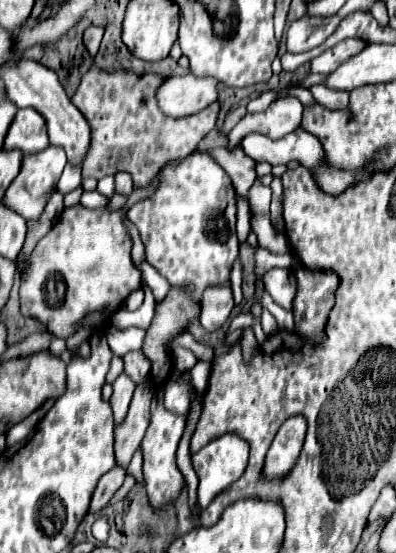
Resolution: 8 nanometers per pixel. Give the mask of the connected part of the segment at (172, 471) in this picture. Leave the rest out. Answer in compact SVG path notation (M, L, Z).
M157 387L153 401L151 401L151 423L147 427L147 433L143 437L141 449L143 449L143 477L147 483L147 493L149 493L149 501L153 507L171 503L181 487L183 487L183 475L175 465L175 451L179 445L179 439L183 435L185 429L185 419L183 415L173 415L165 409L163 405L163 387Z

